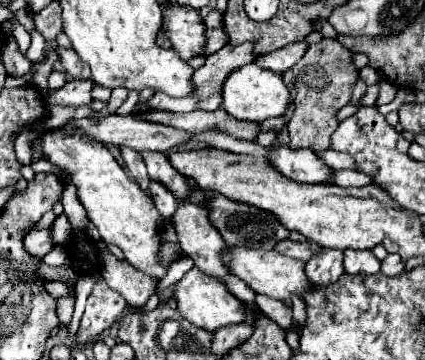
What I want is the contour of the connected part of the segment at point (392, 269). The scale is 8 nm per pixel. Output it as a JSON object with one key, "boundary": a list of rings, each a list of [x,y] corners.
{"boundary":[[[390,253],[390,255],[382,261],[380,271],[386,273],[386,275],[390,275],[390,277],[396,277],[398,273],[404,271],[404,261],[402,261],[402,257],[398,257],[396,253]]]}

